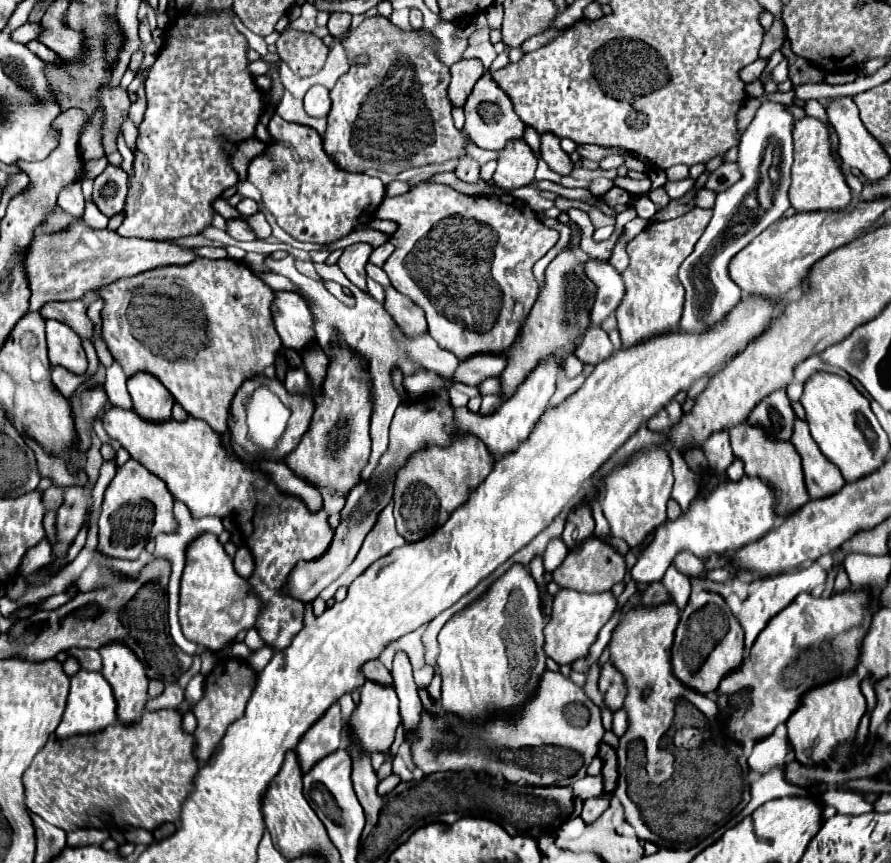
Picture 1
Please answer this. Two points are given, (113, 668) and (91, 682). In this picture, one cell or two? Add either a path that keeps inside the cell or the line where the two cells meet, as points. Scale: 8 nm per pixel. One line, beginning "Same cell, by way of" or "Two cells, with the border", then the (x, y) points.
Two cells, with the border (101, 672), (101, 674), (104, 676), (104, 679), (108, 681), (110, 687), (112, 687), (114, 697), (116, 698), (117, 722)

